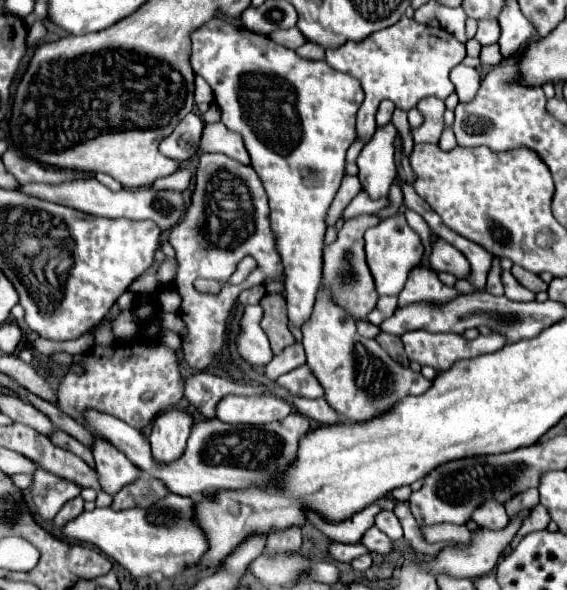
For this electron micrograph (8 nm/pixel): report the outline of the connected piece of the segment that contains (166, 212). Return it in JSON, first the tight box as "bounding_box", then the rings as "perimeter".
{"bounding_box":[17,178,187,230],"perimeter":[[[77,178],[77,180],[67,180],[61,184],[41,184],[41,182],[33,182],[33,184],[21,184],[17,186],[19,192],[27,194],[27,196],[35,196],[35,198],[43,198],[47,202],[55,202],[55,204],[63,204],[63,206],[71,206],[77,208],[81,212],[87,214],[95,214],[95,216],[107,216],[107,218],[131,218],[131,220],[153,220],[161,230],[169,230],[173,224],[177,224],[183,218],[183,212],[187,208],[187,202],[181,198],[179,192],[155,192],[149,188],[137,188],[137,190],[119,190],[119,192],[111,192],[109,188],[105,188],[101,182],[97,182],[97,178]]]}

